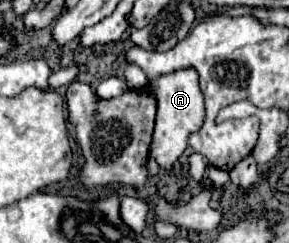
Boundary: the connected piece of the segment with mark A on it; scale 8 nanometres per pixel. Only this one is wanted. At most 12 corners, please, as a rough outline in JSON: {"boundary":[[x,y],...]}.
{"boundary":[[195,71],[153,81],[151,157],[165,171],[205,119]]}

